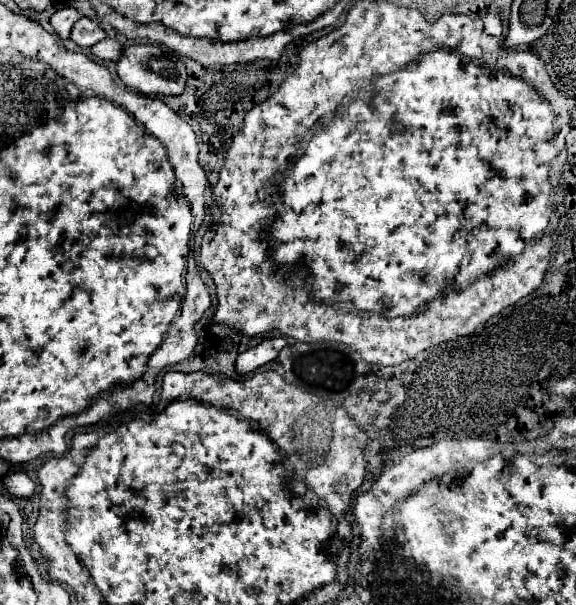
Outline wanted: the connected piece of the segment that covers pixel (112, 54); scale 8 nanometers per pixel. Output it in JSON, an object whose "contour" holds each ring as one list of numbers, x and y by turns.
{"contour":[[105,38,105,40,97,42,91,48,91,54,97,56,97,58,101,58,101,60,113,60,113,62,117,62,121,58,121,46,113,38]]}

